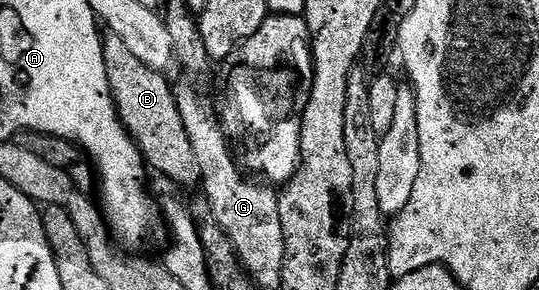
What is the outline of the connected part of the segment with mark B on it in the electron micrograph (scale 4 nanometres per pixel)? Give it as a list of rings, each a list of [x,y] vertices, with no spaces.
[[[105,33],[102,41],[112,99],[116,101],[120,120],[143,154],[145,163],[180,186],[195,187],[200,172],[196,169],[194,148],[186,136],[186,124],[182,124],[182,112],[178,112],[174,86],[164,79],[167,77],[161,71],[142,64],[142,60],[138,60],[138,56],[130,52],[130,47],[118,40],[118,36]]]

